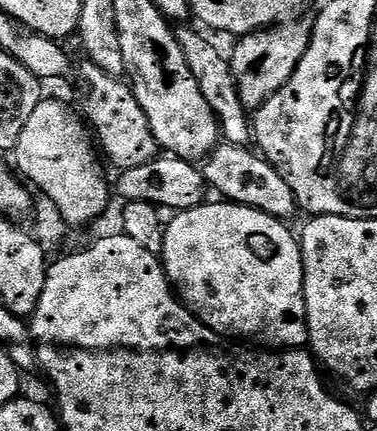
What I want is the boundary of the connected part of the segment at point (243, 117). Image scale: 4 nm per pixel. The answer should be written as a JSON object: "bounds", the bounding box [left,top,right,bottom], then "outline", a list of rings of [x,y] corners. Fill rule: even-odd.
{"bounds":[175,25,254,147],"outline":[[[180,25],[175,28],[176,40],[180,42],[182,53],[186,57],[186,65],[190,65],[190,73],[194,73],[194,81],[198,81],[198,89],[202,89],[202,97],[216,114],[220,122],[220,134],[223,142],[233,143],[239,147],[251,144],[254,139],[254,123],[250,118],[249,108],[242,105],[242,97],[236,88],[234,73],[229,56],[224,55],[204,35],[199,35],[192,25]]]}

